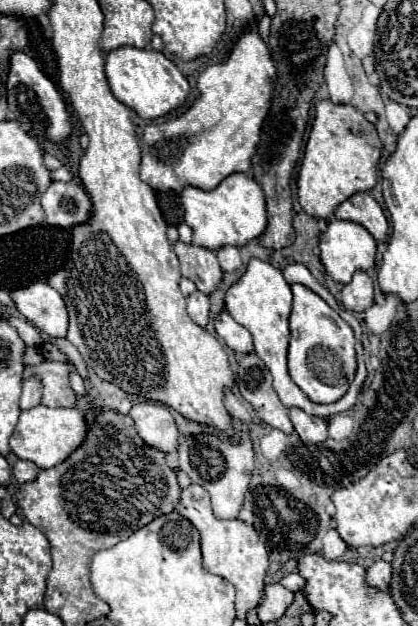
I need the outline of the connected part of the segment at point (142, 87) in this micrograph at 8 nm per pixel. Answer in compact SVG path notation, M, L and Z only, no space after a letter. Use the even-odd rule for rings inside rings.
M119 47L107 53L105 75L109 87L121 103L135 109L143 119L157 119L167 115L169 111L181 107L191 91L187 79L177 69L177 65L167 59L163 53L153 49L137 49L137 47Z

